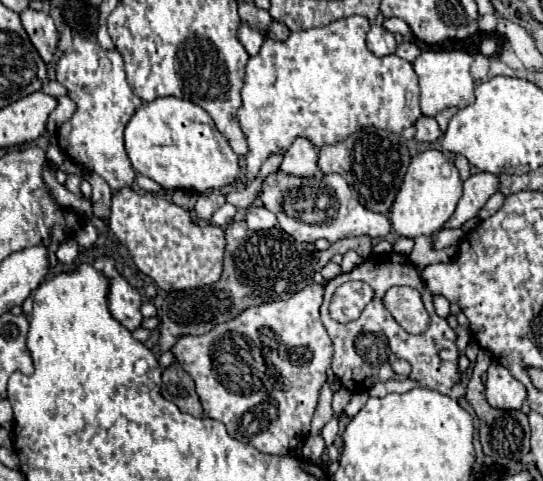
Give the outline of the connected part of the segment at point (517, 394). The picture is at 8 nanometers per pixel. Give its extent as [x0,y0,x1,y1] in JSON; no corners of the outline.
[486,362,526,410]

